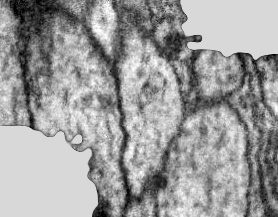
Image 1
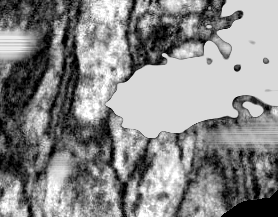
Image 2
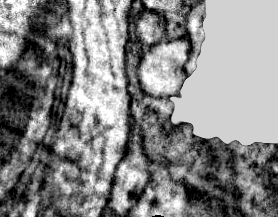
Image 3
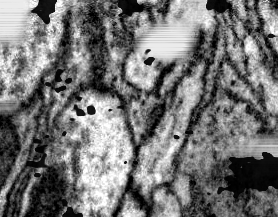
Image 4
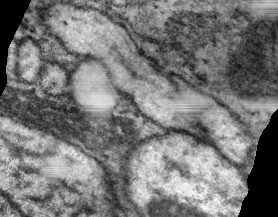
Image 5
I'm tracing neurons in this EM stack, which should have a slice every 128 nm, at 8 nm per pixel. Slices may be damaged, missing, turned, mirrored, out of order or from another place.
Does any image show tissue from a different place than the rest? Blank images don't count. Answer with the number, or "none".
none

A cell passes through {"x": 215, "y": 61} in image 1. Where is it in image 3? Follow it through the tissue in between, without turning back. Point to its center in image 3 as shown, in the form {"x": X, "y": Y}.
{"x": 161, "y": 72}

